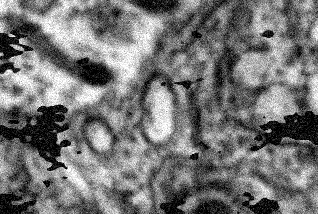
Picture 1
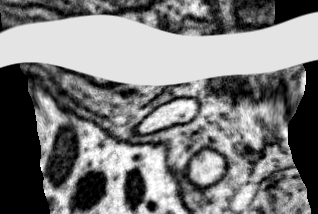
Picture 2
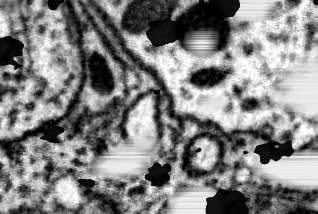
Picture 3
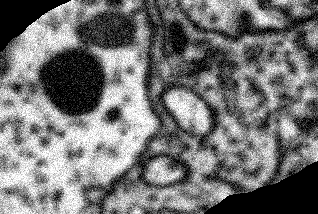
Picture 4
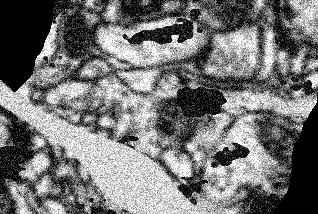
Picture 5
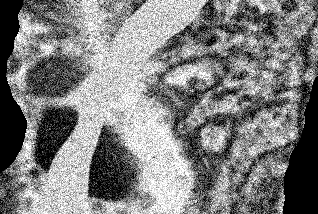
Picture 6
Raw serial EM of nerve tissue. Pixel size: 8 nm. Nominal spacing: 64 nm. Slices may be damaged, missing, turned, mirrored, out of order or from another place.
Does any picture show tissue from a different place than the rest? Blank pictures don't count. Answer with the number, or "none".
5

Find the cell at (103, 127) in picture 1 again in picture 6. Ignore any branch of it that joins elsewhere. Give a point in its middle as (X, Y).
(215, 135)

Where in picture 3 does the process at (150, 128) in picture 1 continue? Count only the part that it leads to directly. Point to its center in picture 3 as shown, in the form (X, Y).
(140, 123)

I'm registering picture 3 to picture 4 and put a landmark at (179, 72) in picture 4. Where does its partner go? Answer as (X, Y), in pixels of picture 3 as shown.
(116, 100)

